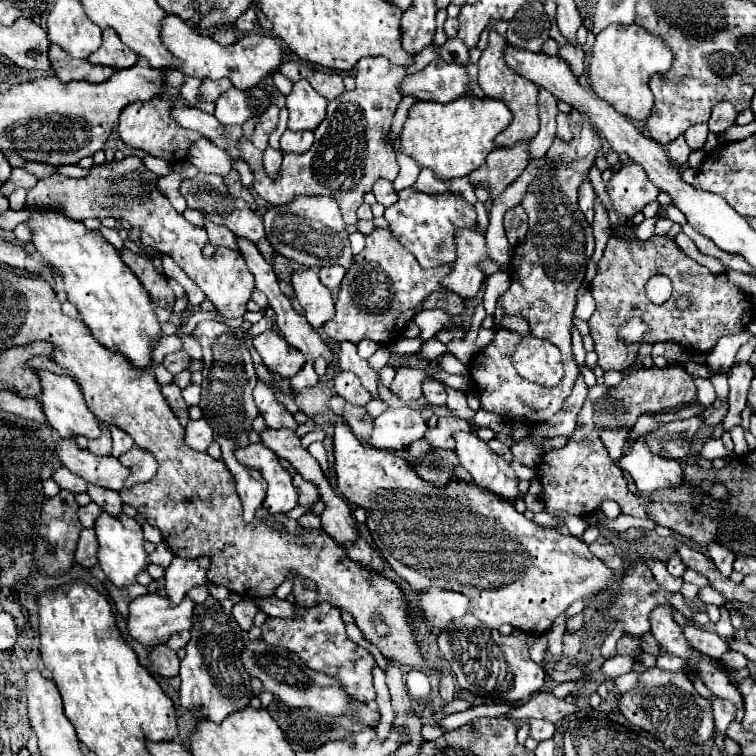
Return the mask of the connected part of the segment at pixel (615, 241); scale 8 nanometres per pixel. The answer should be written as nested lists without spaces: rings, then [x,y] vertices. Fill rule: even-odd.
[[[610,236],[604,248],[604,256],[598,262],[598,274],[590,288],[596,300],[596,312],[588,320],[590,336],[594,336],[594,350],[598,354],[598,366],[602,370],[624,372],[628,362],[636,360],[636,350],[640,344],[622,344],[616,338],[618,324],[632,316],[642,318],[648,324],[648,334],[644,342],[676,342],[692,352],[708,352],[714,348],[720,336],[740,334],[754,316],[750,298],[734,286],[726,274],[712,274],[706,266],[698,266],[690,256],[678,248],[678,244],[668,236],[654,236],[650,240],[624,240],[620,236]],[[664,274],[672,280],[672,298],[660,306],[652,304],[644,292],[644,284],[654,276]],[[688,294],[692,304],[686,310],[676,308],[676,296]]]

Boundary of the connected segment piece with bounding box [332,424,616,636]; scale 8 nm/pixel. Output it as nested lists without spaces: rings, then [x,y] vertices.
[[[336,424],[336,428],[334,428],[334,438],[332,438],[332,440],[334,440],[336,490],[338,490],[338,494],[340,494],[342,498],[346,498],[346,502],[356,504],[356,506],[360,506],[360,508],[366,510],[366,526],[368,526],[368,530],[370,530],[370,534],[372,534],[372,538],[374,538],[374,544],[378,546],[378,550],[382,552],[382,556],[386,558],[386,562],[392,566],[392,570],[394,570],[400,578],[404,578],[404,580],[406,580],[414,590],[418,590],[418,592],[428,590],[430,586],[438,586],[438,588],[442,588],[442,590],[454,590],[454,592],[462,592],[462,594],[470,596],[470,600],[472,600],[472,614],[474,614],[480,622],[484,622],[488,628],[498,628],[500,624],[510,624],[510,626],[514,626],[514,628],[518,628],[518,630],[522,630],[522,632],[526,632],[526,634],[542,636],[542,634],[546,634],[546,632],[552,628],[554,620],[556,620],[572,602],[582,600],[582,602],[590,604],[590,602],[594,602],[594,600],[598,598],[598,594],[600,594],[604,588],[608,588],[610,584],[616,582],[614,570],[610,570],[600,558],[594,558],[594,556],[590,554],[588,546],[584,544],[584,540],[580,540],[580,538],[576,538],[576,536],[572,536],[572,534],[558,532],[558,530],[554,530],[554,528],[536,526],[536,524],[530,522],[524,514],[516,512],[516,508],[514,508],[508,500],[504,500],[502,496],[492,494],[492,492],[488,492],[488,490],[482,490],[482,488],[478,488],[478,486],[470,486],[470,484],[466,484],[466,482],[462,482],[462,480],[452,480],[452,482],[446,484],[444,488],[438,488],[438,486],[434,486],[434,484],[428,484],[428,482],[424,482],[424,480],[408,466],[408,462],[406,462],[402,456],[398,456],[396,452],[390,452],[390,450],[374,450],[372,446],[360,444],[360,442],[356,440],[356,436],[352,434],[352,430],[350,430],[348,424]]]

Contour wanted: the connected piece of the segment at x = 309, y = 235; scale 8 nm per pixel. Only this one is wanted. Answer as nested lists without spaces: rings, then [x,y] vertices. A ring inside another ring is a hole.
[[[304,196],[286,206],[268,208],[264,214],[264,226],[266,238],[272,248],[298,264],[312,268],[332,264],[350,268],[352,264],[352,250],[348,242],[346,224],[342,220],[338,204],[330,196]]]

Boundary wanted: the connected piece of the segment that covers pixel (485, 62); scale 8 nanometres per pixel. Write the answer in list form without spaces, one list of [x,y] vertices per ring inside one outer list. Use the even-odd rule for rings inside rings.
[[[490,22],[488,28],[490,28],[488,48],[482,52],[482,58],[478,62],[478,66],[480,66],[478,84],[486,96],[502,100],[512,110],[514,118],[512,118],[510,126],[502,134],[498,134],[498,138],[496,138],[498,146],[510,146],[510,144],[516,144],[520,140],[530,140],[538,132],[538,124],[540,124],[540,118],[538,118],[538,86],[534,86],[530,80],[522,78],[520,74],[510,70],[510,66],[506,66],[504,52],[510,44],[506,42],[506,38],[502,34],[496,32],[496,22]]]

